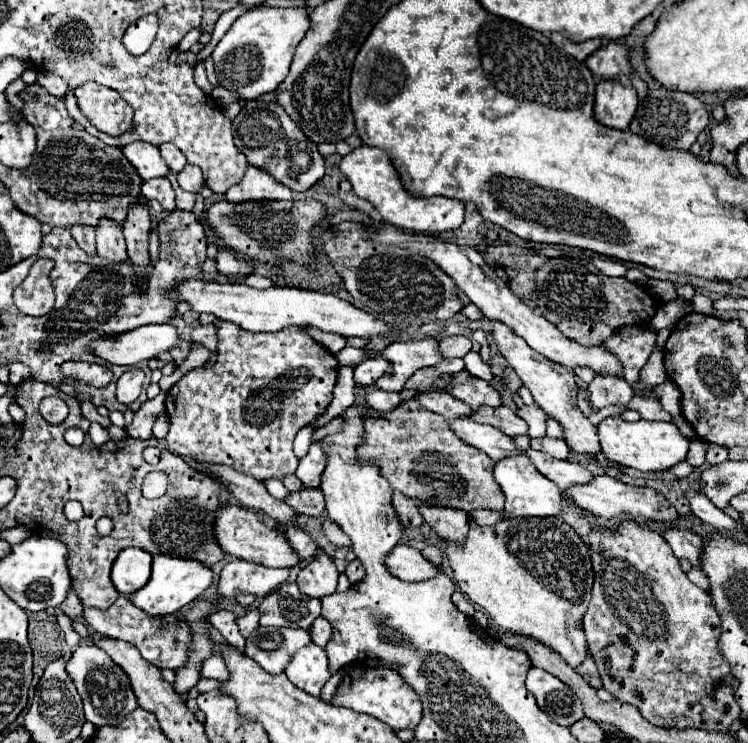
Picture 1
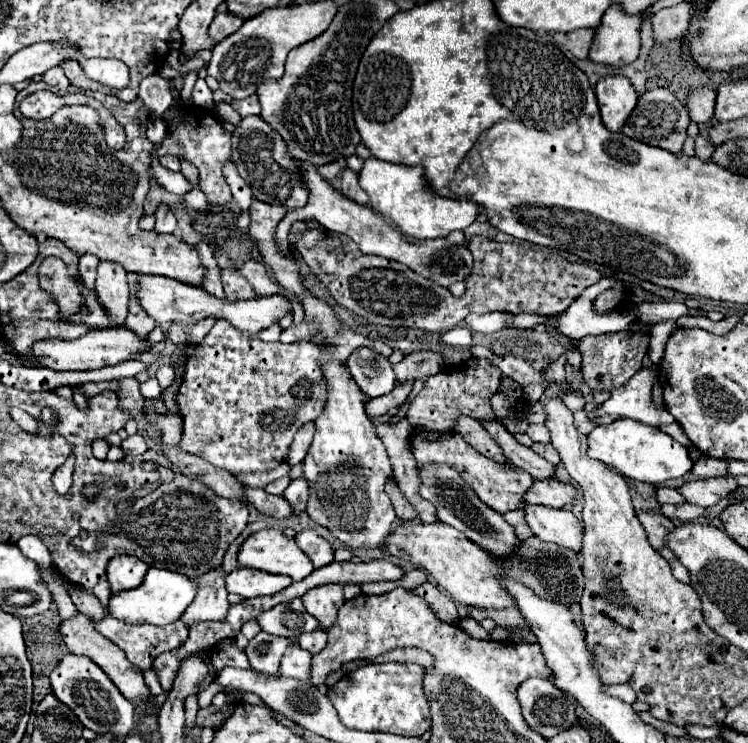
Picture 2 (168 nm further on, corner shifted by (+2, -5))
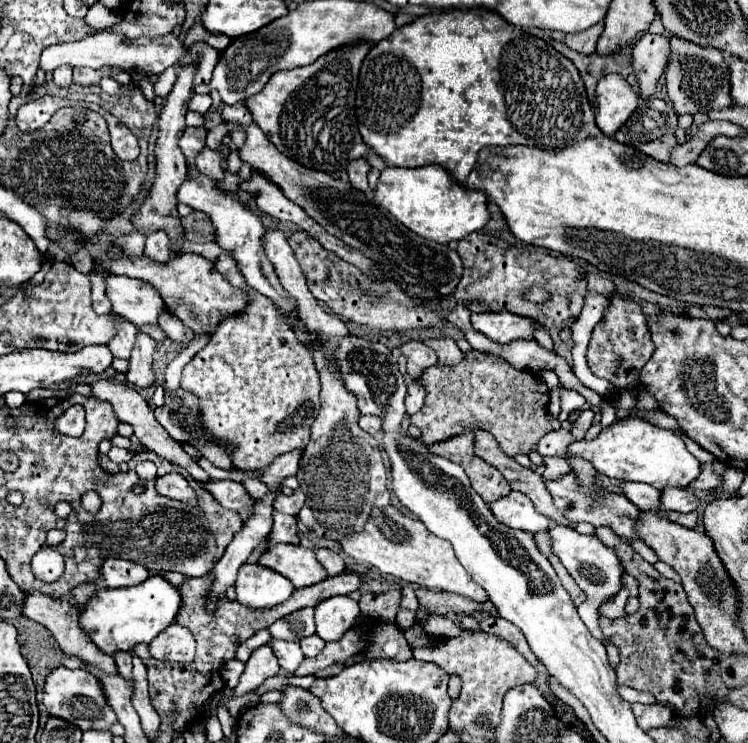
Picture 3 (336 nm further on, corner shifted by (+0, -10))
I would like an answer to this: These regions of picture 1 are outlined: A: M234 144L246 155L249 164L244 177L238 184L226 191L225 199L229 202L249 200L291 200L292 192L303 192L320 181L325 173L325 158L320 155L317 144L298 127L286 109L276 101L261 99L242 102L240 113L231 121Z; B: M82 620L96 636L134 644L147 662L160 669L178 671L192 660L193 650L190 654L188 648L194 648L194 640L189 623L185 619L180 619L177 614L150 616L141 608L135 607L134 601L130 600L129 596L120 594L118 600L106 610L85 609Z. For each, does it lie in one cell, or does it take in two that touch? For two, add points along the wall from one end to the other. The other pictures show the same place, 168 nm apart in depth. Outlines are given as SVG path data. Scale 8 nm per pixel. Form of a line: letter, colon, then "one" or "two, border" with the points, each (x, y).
A: two, border (249, 164), (257, 165), (268, 171), (279, 182), (293, 191)
B: one

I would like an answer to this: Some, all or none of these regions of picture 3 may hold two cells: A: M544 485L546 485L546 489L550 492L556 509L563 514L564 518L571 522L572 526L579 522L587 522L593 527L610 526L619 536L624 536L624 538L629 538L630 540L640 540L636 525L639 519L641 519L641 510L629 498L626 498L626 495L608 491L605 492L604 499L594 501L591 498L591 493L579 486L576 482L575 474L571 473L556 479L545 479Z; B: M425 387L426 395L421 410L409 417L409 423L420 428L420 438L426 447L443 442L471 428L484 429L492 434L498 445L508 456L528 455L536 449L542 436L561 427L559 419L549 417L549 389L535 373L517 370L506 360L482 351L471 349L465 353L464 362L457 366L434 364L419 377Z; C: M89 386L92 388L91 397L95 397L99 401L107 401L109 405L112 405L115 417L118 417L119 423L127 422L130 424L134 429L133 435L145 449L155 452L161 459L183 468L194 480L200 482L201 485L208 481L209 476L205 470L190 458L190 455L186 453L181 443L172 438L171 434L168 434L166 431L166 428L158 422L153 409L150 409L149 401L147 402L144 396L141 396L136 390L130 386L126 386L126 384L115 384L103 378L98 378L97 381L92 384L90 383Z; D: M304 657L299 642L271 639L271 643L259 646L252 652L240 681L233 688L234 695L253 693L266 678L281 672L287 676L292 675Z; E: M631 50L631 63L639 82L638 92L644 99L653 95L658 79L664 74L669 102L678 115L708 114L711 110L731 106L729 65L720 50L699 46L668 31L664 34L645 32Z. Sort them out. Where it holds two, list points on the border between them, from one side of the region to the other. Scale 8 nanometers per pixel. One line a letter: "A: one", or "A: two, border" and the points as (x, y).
A: one
B: one
C: one
D: two, border (271, 643), (273, 654), (281, 671)
E: two, border (671, 35), (669, 37), (670, 50), (664, 73)

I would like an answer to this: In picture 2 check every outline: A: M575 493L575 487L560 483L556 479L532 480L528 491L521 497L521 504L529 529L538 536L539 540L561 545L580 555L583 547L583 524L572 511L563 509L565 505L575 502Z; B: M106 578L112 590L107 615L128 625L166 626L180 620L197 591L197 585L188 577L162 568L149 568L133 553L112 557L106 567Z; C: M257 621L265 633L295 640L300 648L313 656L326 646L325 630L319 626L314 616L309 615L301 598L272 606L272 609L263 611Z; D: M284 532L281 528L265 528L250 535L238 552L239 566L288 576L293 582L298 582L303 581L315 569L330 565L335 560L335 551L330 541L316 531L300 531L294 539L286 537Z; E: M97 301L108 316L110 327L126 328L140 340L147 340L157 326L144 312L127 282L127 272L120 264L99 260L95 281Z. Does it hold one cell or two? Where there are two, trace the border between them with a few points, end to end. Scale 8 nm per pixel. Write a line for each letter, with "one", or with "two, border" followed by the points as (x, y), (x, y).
A: two, border (523, 507), (541, 504), (544, 507), (562, 508)
B: two, border (148, 567), (143, 579), (134, 588), (118, 592), (114, 591), (112, 593)
C: two, border (319, 628), (302, 632), (294, 639)
D: two, border (295, 538), (295, 543), (309, 558), (315, 568)
E: two, border (131, 290), (129, 292), (125, 327)

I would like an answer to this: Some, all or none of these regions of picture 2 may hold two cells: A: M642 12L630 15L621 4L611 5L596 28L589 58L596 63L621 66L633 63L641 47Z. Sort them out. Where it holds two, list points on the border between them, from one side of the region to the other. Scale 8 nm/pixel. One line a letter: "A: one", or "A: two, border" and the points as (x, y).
A: one

